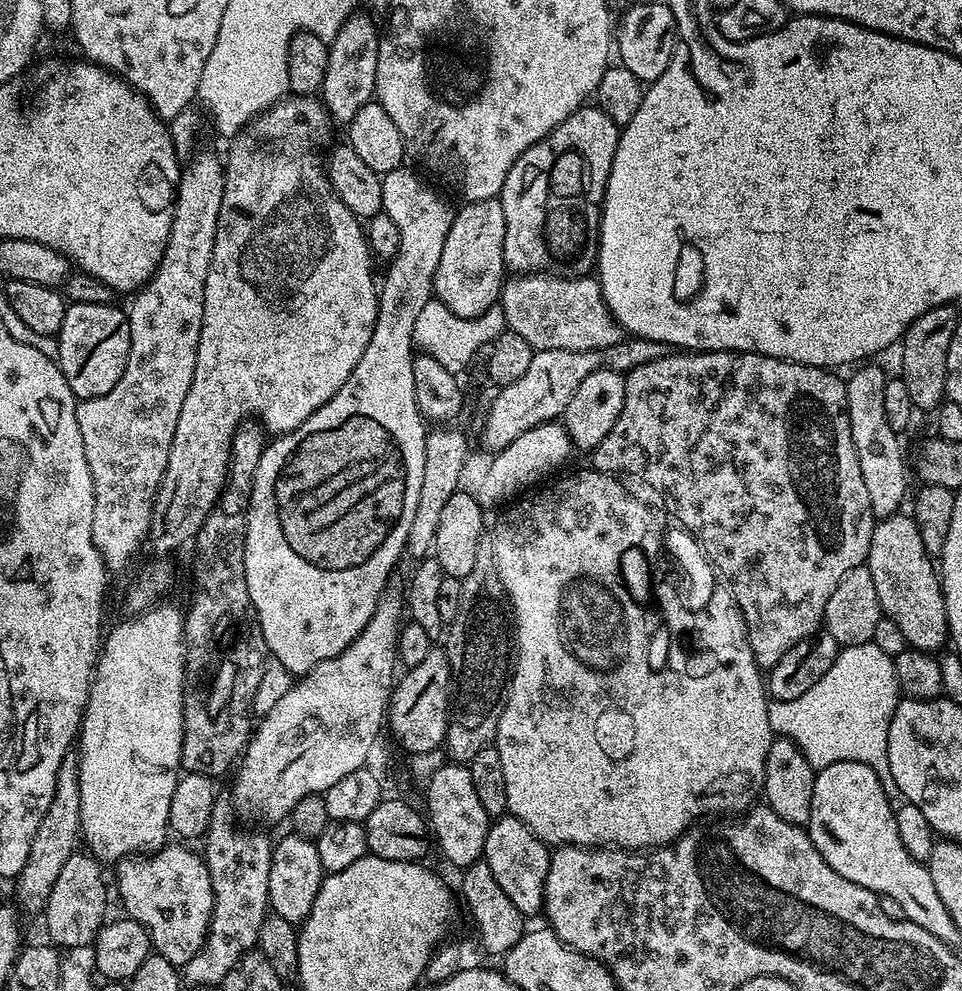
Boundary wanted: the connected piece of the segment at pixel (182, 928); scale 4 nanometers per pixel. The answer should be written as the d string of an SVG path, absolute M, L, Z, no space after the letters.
M168 842L143 858L125 858L115 865L116 892L128 911L127 919L136 920L148 931L155 955L177 966L198 954L212 921L210 874L203 855L188 848Z

